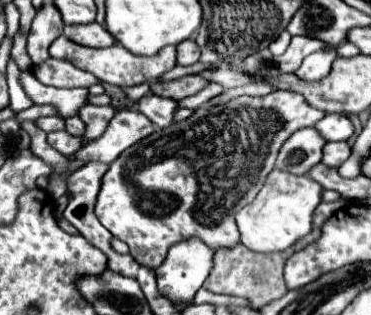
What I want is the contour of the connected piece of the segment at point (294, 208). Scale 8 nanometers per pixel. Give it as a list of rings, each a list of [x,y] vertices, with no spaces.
[[[274,170],[252,204],[236,214],[242,244],[254,252],[280,252],[312,232],[312,214],[322,202],[322,190],[316,180]]]

